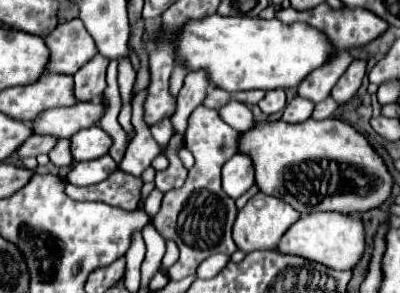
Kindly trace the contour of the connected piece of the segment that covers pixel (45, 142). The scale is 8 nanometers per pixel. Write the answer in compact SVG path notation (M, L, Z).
M30 135L16 151L16 155L20 159L26 159L26 157L36 157L40 153L48 153L52 147L56 145L56 139L54 137L40 137L40 135Z

